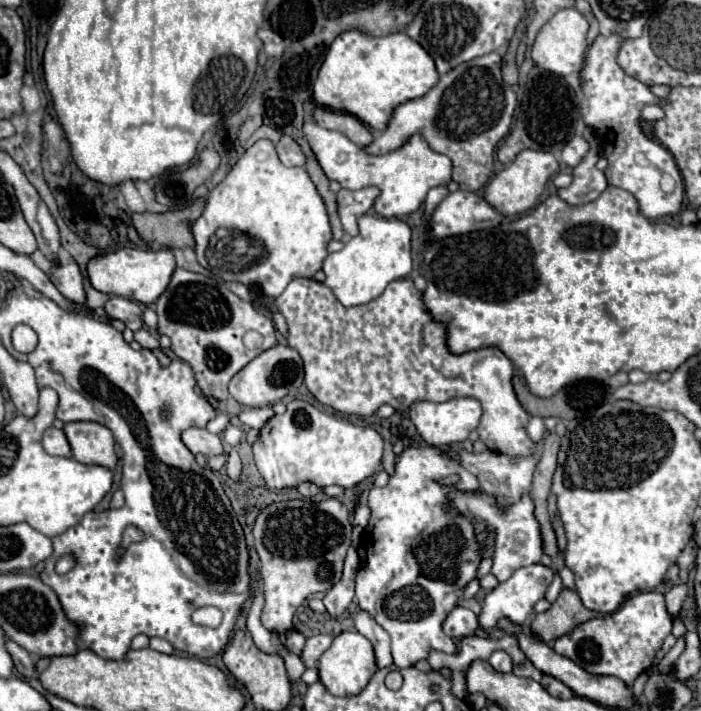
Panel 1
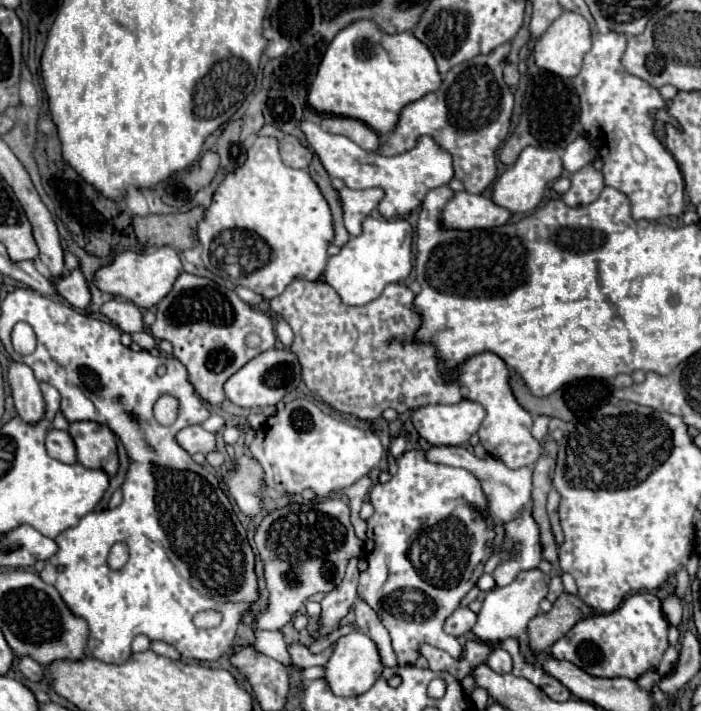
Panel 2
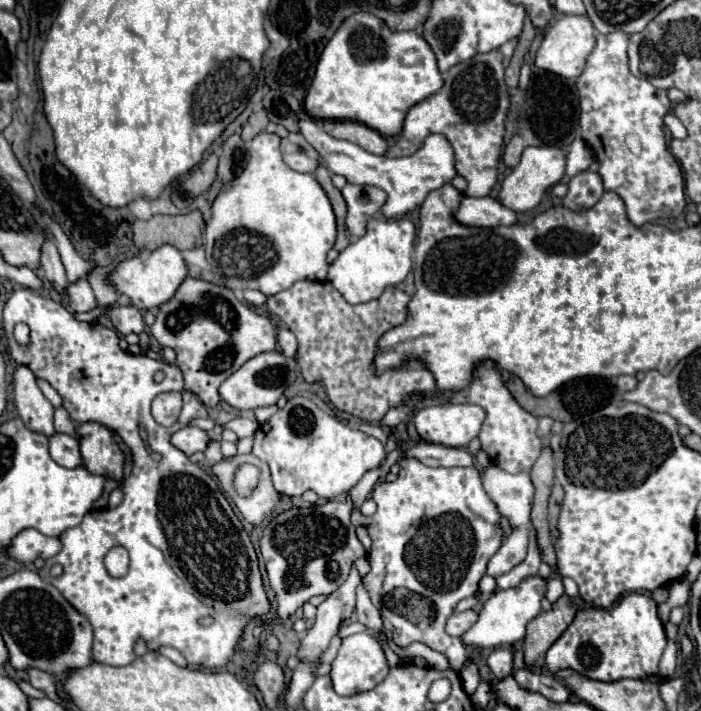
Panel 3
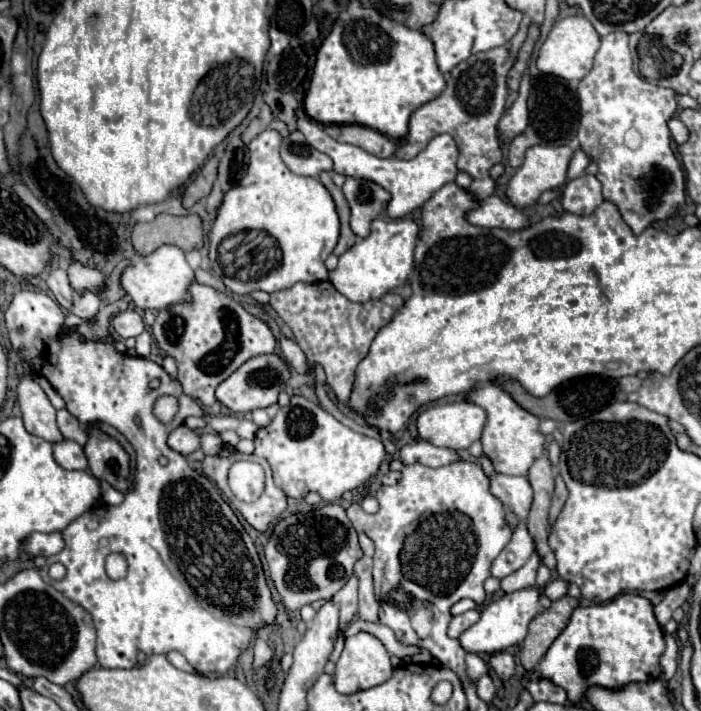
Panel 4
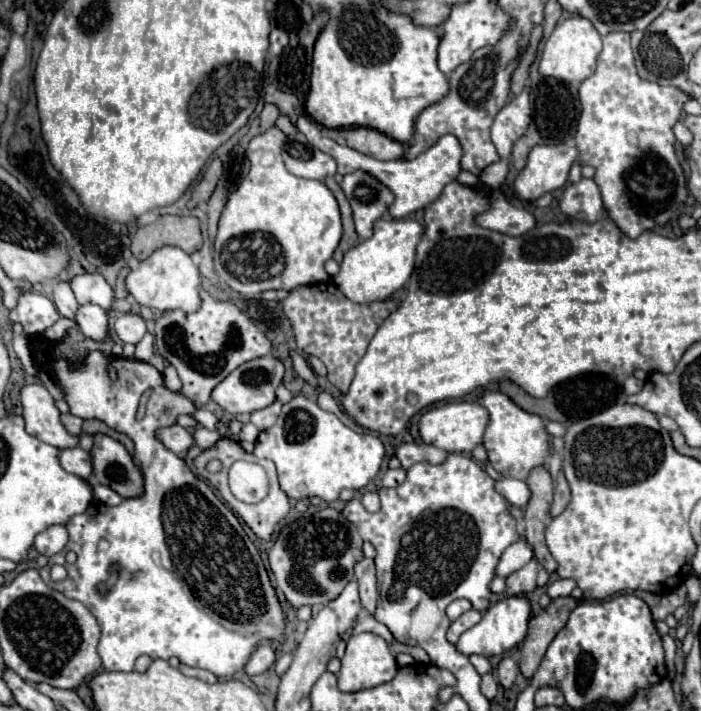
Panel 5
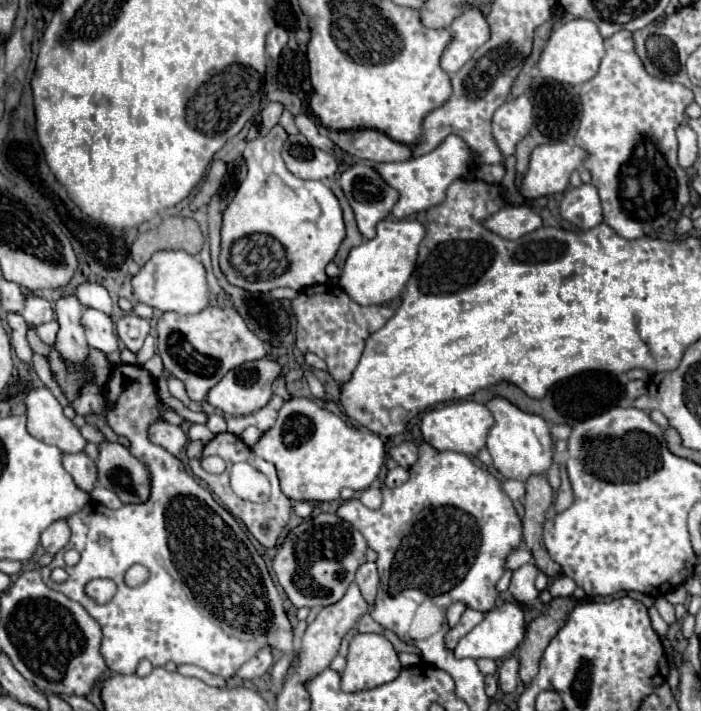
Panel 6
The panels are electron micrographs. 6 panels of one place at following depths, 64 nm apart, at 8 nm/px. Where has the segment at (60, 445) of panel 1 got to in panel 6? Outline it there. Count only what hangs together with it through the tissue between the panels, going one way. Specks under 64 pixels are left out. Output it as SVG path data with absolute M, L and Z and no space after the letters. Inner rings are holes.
M84 452L64 454L62 464L64 464L64 468L72 474L74 482L76 482L82 490L92 492L94 482L96 482L96 464L94 464Z

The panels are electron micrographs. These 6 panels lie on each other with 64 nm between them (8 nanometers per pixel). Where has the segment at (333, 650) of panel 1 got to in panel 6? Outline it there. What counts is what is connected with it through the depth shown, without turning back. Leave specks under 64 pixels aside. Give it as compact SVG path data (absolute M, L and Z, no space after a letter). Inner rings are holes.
M356 634L350 640L348 664L342 672L342 690L358 692L392 682L402 666L396 650L382 634Z

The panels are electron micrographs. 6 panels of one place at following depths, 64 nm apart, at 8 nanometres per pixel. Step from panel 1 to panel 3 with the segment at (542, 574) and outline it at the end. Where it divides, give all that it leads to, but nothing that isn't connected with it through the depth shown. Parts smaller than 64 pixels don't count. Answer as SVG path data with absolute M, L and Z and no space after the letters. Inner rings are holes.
M526 576L518 586L508 588L508 590L496 590L482 606L478 622L462 636L462 640L476 648L476 650L486 650L486 648L498 648L498 646L508 646L524 638L526 634L526 624L536 618L542 608L540 600L546 596L546 580L542 576Z

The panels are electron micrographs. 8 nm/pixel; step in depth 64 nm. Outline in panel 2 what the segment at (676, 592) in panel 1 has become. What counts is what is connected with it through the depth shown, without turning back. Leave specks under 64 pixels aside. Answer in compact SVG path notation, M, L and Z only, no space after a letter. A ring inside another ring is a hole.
M670 594L664 602L662 602L662 608L664 608L664 614L668 618L668 622L672 626L678 626L680 620L682 620L682 600L676 596L676 594Z

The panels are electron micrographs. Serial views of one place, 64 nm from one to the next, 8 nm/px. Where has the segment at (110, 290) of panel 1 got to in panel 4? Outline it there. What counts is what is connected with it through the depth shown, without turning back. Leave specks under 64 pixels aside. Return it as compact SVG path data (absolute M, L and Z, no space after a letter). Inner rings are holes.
M160 246L156 252L144 256L144 260L138 260L136 264L128 266L122 272L120 284L122 290L132 298L136 308L142 310L162 310L170 304L188 300L188 286L194 282L194 270L188 266L184 252L178 246Z

